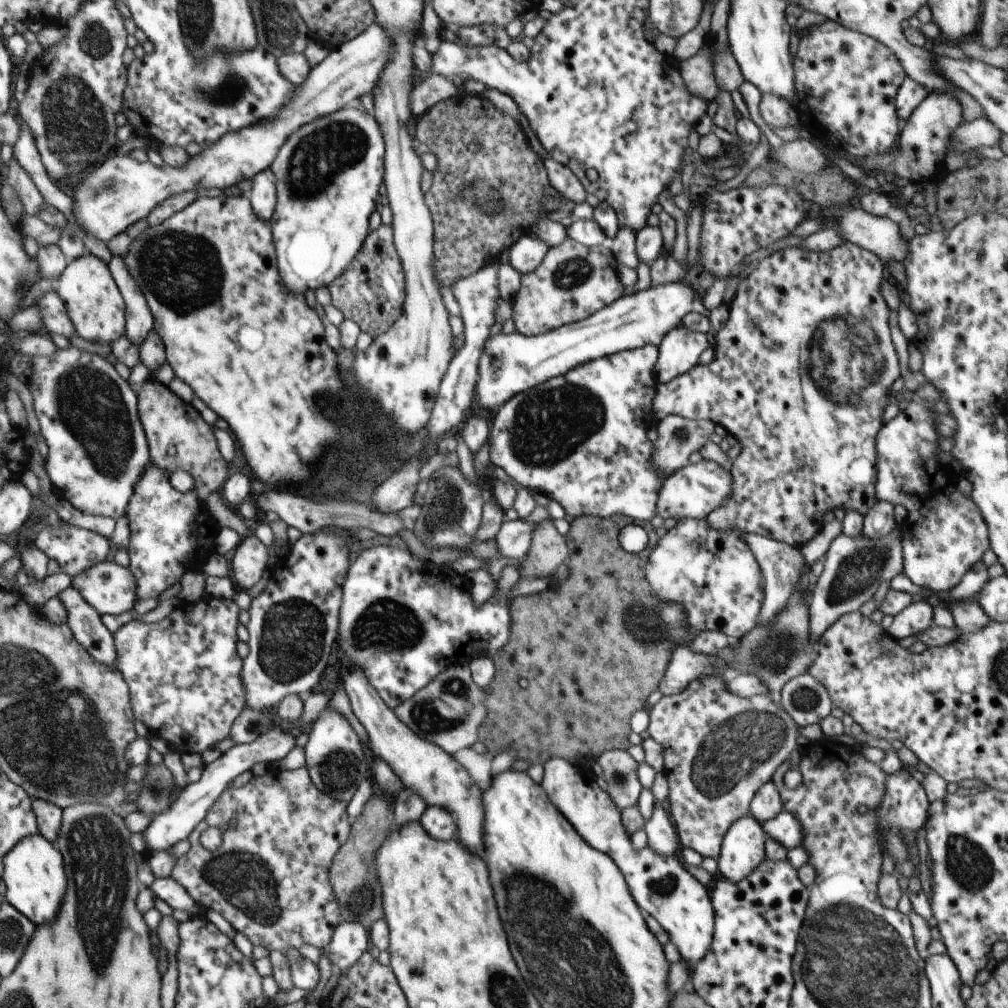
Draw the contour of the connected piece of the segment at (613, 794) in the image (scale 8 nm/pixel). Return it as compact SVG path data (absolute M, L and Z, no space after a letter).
M627 749L604 751L596 762L603 770L603 778L608 784L606 791L616 806L623 811L638 802L642 784L638 781L638 762Z

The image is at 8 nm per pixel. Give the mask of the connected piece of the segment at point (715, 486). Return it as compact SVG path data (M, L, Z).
M703 459L697 464L690 463L663 480L656 501L657 514L664 519L705 518L731 497L731 482L730 472L713 461Z

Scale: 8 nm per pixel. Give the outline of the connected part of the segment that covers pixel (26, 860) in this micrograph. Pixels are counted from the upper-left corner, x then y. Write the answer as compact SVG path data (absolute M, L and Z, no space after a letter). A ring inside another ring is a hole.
M27 836L3 856L2 880L6 885L7 901L27 916L36 926L51 923L60 908L67 887L65 864L60 851L44 836Z

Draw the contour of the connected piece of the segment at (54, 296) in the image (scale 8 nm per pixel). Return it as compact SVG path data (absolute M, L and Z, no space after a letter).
M50 292L37 301L37 307L43 316L46 333L60 334L68 340L77 334L72 319L68 316L65 302L56 292Z

